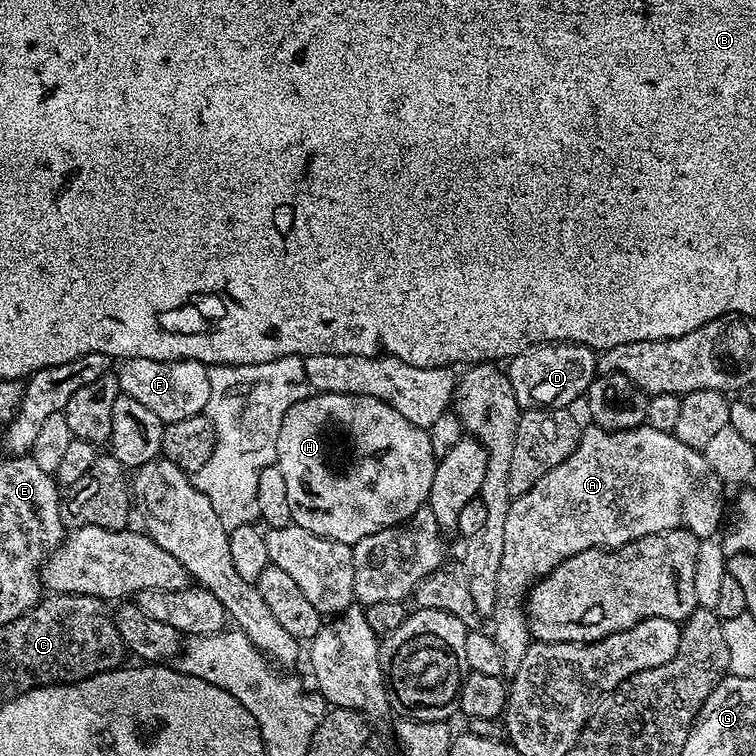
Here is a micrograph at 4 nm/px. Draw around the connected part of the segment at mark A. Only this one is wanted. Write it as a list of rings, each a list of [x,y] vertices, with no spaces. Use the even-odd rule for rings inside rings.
[[[595,426],[585,427],[580,433],[580,441],[574,450],[574,454],[570,454],[570,458],[566,458],[566,462],[554,466],[554,470],[550,470],[550,474],[542,474],[542,478],[538,478],[538,482],[534,482],[534,486],[526,494],[515,497],[510,510],[506,514],[506,534],[502,538],[502,566],[498,566],[498,602],[494,606],[490,617],[490,623],[492,623],[490,635],[495,640],[500,651],[503,671],[508,674],[516,672],[518,666],[522,666],[522,658],[526,658],[528,645],[533,643],[532,631],[528,629],[526,597],[529,588],[540,577],[550,574],[550,570],[554,570],[559,564],[566,562],[566,558],[570,558],[574,554],[582,554],[582,550],[590,550],[591,548],[603,549],[605,546],[620,548],[623,544],[629,544],[638,538],[646,538],[650,534],[658,534],[666,530],[689,528],[696,536],[701,538],[711,537],[714,533],[712,531],[716,527],[718,527],[717,529],[721,527],[720,511],[724,508],[724,491],[726,491],[724,481],[718,478],[718,474],[714,474],[714,470],[710,470],[710,462],[706,462],[703,451],[686,446],[686,442],[678,442],[676,435],[671,432],[654,430],[647,426],[622,430],[621,432],[611,432],[605,428],[597,428]]]

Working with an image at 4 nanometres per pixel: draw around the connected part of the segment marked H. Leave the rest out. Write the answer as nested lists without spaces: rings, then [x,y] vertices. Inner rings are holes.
[[[316,392],[309,394],[305,400],[299,400],[294,406],[290,406],[290,410],[286,410],[286,418],[282,418],[282,430],[278,434],[276,464],[282,470],[282,478],[286,478],[286,495],[290,497],[292,523],[302,526],[322,538],[353,545],[370,534],[378,534],[378,530],[403,525],[418,509],[427,505],[430,482],[434,482],[437,459],[438,457],[434,454],[434,446],[430,446],[427,431],[414,426],[414,422],[406,422],[406,418],[402,418],[402,414],[398,414],[398,410],[394,410],[394,406],[368,396]]]

